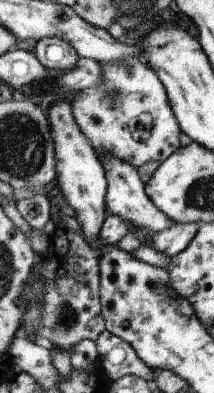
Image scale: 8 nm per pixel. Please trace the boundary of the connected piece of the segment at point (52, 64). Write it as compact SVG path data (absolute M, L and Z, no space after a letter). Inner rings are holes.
M60 37L40 40L35 45L34 53L44 67L53 71L60 69L64 74L75 68L82 58L72 43Z

